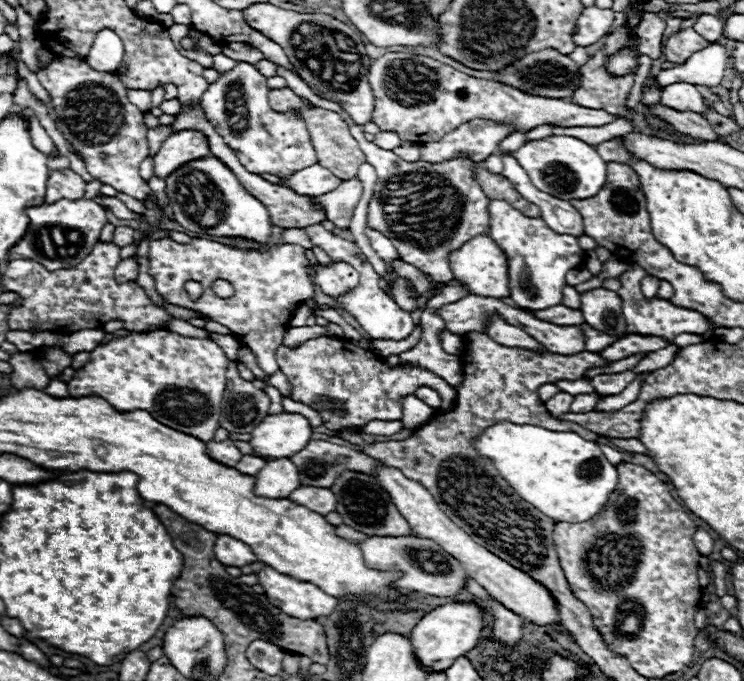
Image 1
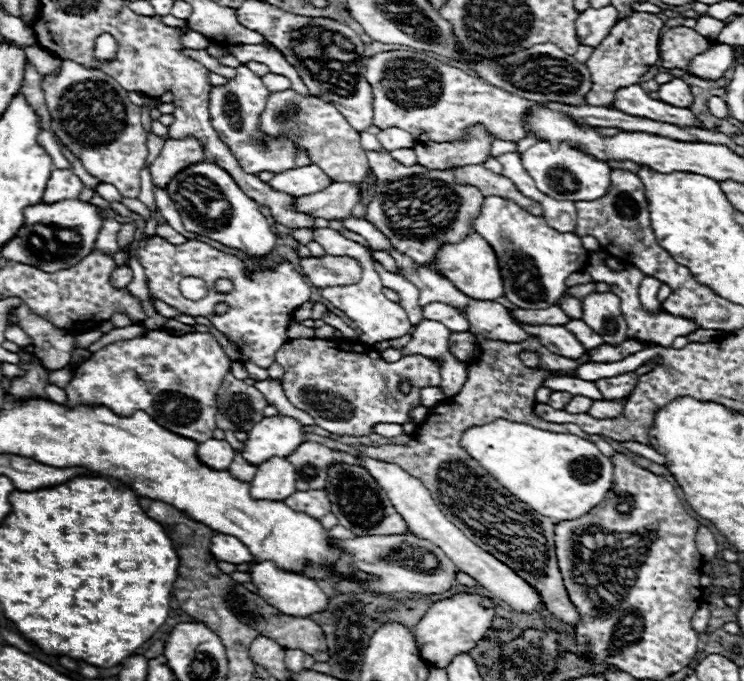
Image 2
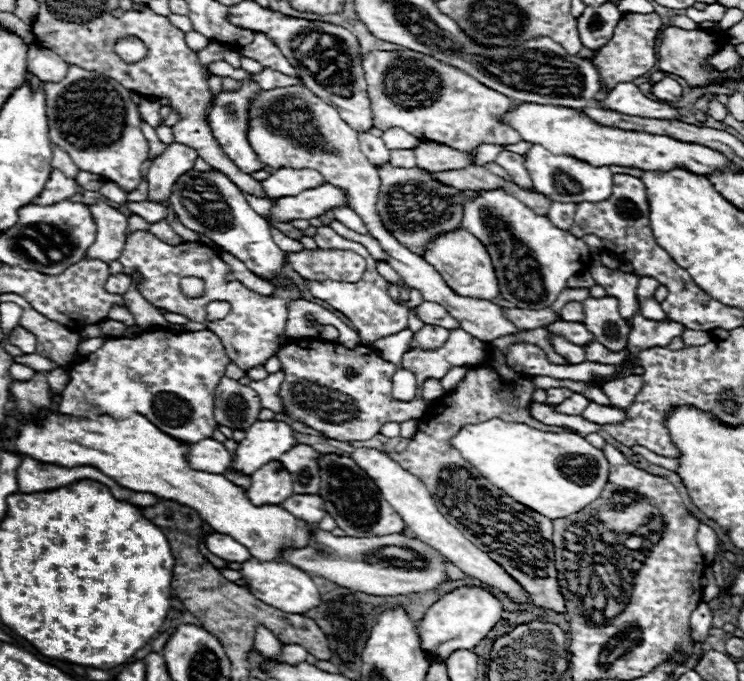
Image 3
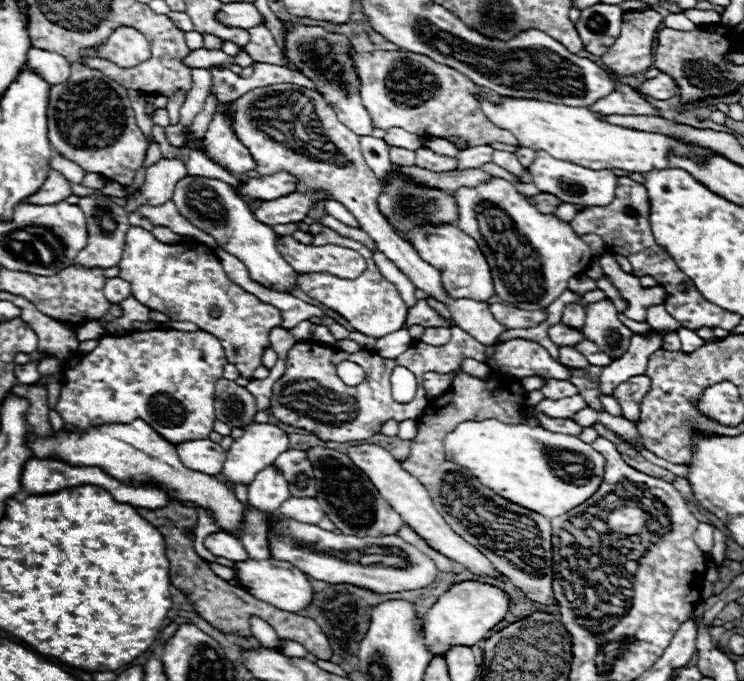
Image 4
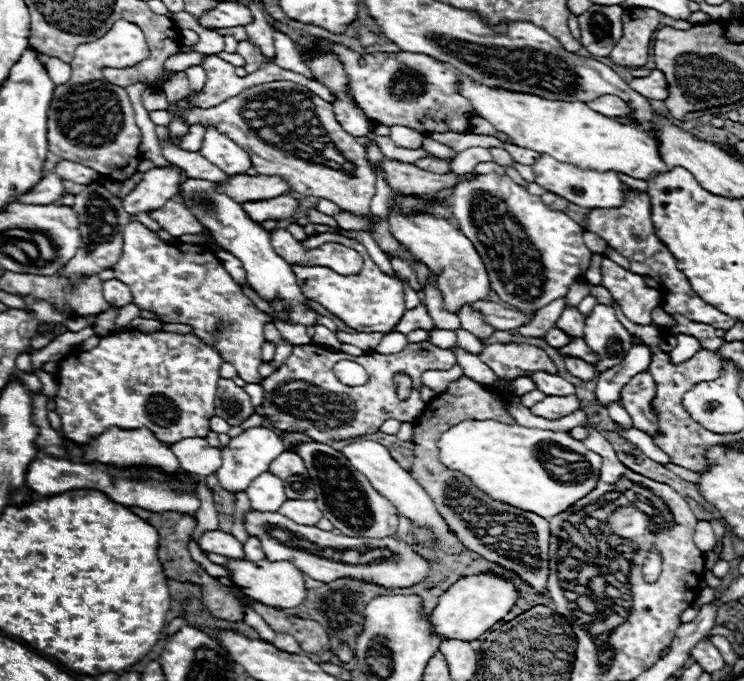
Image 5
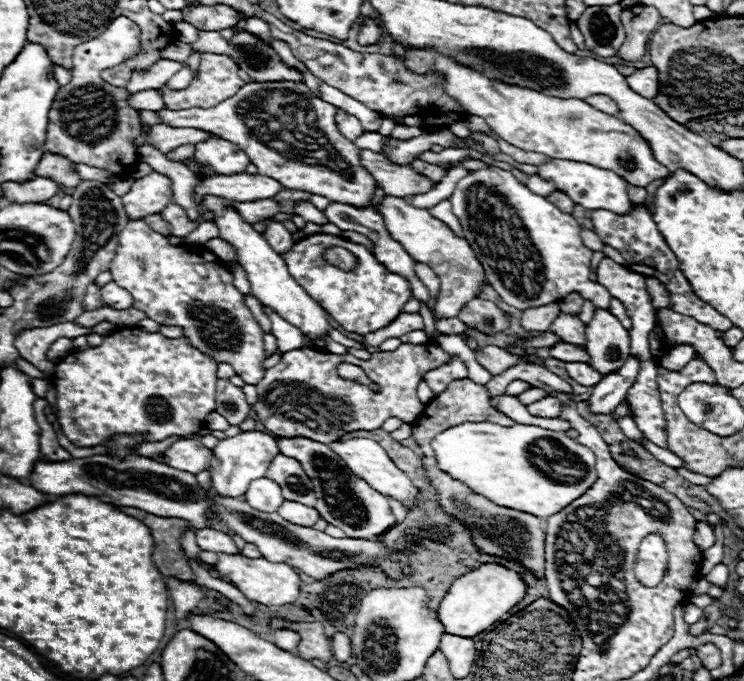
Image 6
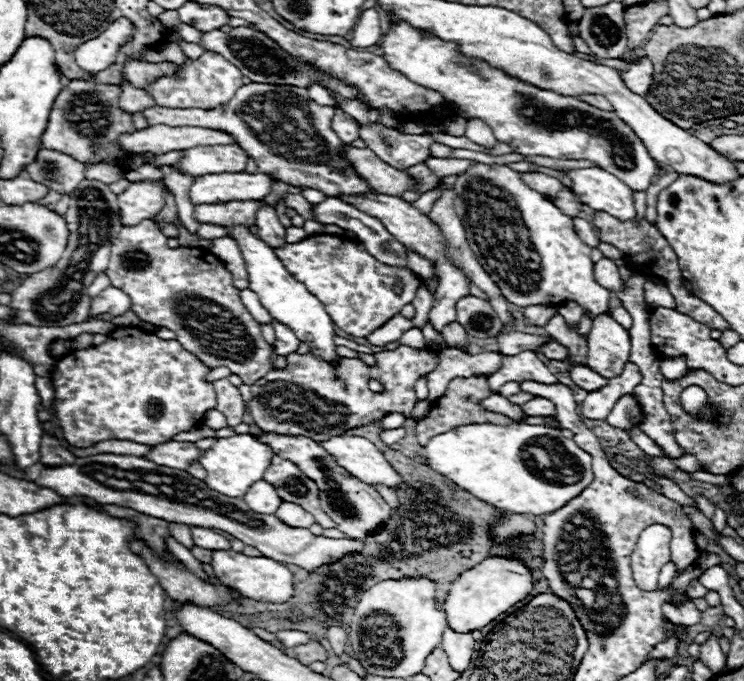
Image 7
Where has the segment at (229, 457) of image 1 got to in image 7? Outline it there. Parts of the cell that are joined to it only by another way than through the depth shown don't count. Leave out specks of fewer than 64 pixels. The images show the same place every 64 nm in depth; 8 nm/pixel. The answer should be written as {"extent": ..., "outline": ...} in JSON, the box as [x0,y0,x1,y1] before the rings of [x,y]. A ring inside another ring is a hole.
{"extent":[144,442,202,470],"outline":[[[162,442],[152,446],[148,454],[144,454],[146,460],[152,460],[154,464],[186,470],[194,458],[200,458],[202,452],[192,442]]]}

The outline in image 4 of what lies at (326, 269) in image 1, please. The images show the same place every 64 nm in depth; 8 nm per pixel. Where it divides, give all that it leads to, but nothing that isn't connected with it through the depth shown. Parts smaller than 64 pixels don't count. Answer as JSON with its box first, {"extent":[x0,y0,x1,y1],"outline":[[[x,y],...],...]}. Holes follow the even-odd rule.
{"extent":[276,236,366,278],"outline":[[[280,236],[276,248],[296,272],[332,272],[340,278],[358,278],[366,270],[366,260],[358,252],[334,244],[306,246],[292,236]]]}

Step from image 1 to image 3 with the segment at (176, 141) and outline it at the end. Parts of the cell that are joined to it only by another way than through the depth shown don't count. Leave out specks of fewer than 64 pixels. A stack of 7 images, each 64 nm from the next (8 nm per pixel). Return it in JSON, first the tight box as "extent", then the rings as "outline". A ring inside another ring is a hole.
{"extent":[148,144,196,202],"outline":[[[168,144],[160,158],[152,162],[148,168],[148,200],[150,202],[164,202],[172,194],[172,184],[188,172],[196,160],[196,152],[184,144]]]}

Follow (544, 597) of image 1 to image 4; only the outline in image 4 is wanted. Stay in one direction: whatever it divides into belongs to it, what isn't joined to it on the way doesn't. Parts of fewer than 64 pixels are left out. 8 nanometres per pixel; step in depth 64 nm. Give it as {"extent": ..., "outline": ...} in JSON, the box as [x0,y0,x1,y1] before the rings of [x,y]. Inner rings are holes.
{"extent":[348,444,496,576],"outline":[[[358,444],[358,446],[350,446],[348,448],[348,458],[360,468],[364,470],[364,474],[372,480],[372,484],[376,484],[376,490],[380,492],[380,496],[384,496],[384,500],[388,500],[388,504],[392,504],[392,508],[396,508],[396,512],[400,512],[402,520],[418,534],[422,536],[434,550],[442,552],[444,556],[448,556],[454,562],[460,562],[462,566],[466,566],[468,570],[476,572],[476,574],[486,574],[486,576],[496,576],[496,568],[488,562],[488,558],[484,554],[480,554],[472,544],[468,544],[466,540],[462,540],[440,516],[440,512],[434,508],[432,498],[428,496],[428,490],[412,476],[408,474],[398,460],[392,458],[392,454],[376,444]]]}

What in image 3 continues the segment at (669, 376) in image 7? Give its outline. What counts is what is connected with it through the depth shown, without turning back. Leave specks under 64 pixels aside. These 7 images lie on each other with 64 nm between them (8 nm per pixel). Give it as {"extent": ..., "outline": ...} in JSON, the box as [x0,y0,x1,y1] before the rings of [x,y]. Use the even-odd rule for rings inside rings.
{"extent":[680,330,712,348],"outline":[[[688,330],[684,332],[684,336],[680,336],[684,346],[690,348],[690,346],[698,346],[698,344],[708,344],[712,340],[712,334],[710,332],[698,332],[698,330]]]}

